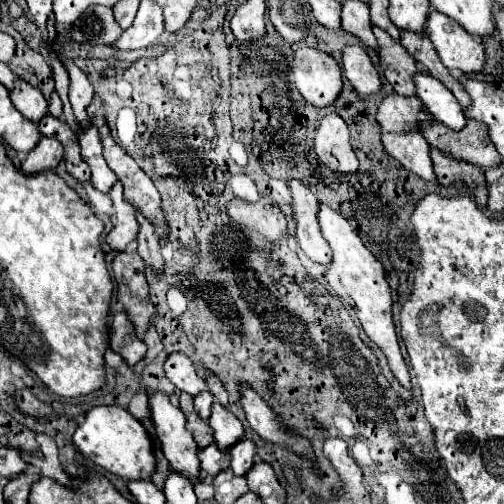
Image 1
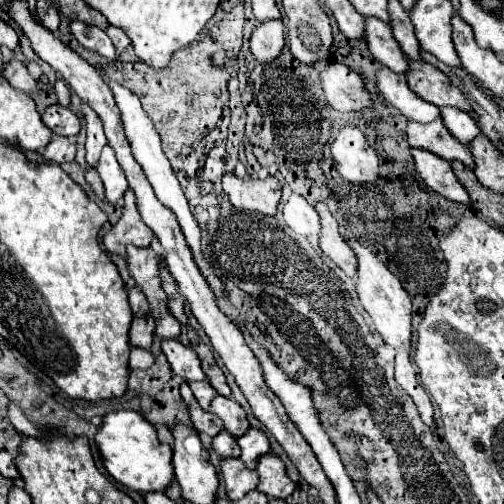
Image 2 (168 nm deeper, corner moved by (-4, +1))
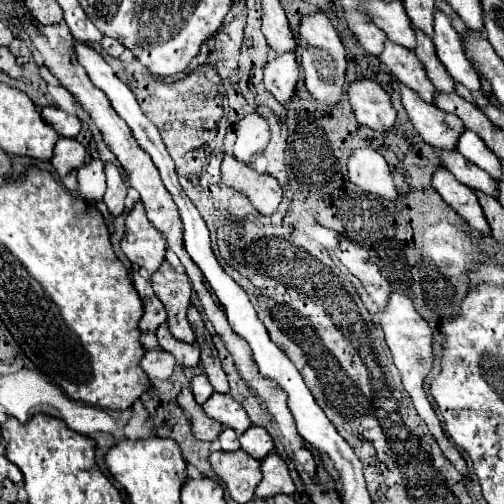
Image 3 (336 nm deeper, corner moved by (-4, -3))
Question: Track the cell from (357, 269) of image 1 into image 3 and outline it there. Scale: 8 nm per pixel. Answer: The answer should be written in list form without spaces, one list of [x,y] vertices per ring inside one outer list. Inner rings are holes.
[[[392,293],[392,299],[386,307],[386,311],[382,311],[382,321],[380,321],[382,329],[384,329],[384,335],[386,335],[386,343],[392,351],[392,357],[394,357],[394,365],[398,367],[400,375],[402,375],[402,383],[406,387],[406,391],[410,393],[412,401],[414,401],[414,407],[418,411],[418,415],[426,421],[430,433],[434,435],[434,439],[438,441],[442,453],[446,455],[448,461],[452,461],[452,465],[456,467],[456,471],[464,477],[468,477],[468,467],[466,467],[466,461],[462,459],[462,455],[458,453],[458,449],[448,441],[446,433],[442,431],[440,427],[440,421],[434,413],[434,407],[432,403],[428,401],[426,397],[426,391],[424,391],[424,381],[426,381],[426,375],[432,371],[432,363],[434,363],[434,333],[430,329],[430,325],[418,315],[418,311],[414,309],[412,301],[406,297],[406,295],[400,295],[400,293]]]

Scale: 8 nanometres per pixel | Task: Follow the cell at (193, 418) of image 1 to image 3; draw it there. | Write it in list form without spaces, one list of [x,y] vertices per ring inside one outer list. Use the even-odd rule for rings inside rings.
[[[182,389],[178,395],[178,403],[180,407],[184,407],[184,411],[190,413],[190,421],[192,421],[192,433],[196,439],[200,441],[216,441],[220,437],[220,433],[224,431],[224,425],[218,423],[216,419],[210,419],[204,409],[194,401],[194,395],[190,389]]]

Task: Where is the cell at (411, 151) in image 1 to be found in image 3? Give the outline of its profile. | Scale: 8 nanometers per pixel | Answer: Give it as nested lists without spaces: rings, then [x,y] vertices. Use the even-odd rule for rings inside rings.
[[[438,169],[438,173],[432,179],[432,185],[442,195],[442,199],[468,221],[468,225],[472,229],[490,237],[490,225],[488,225],[484,211],[478,203],[478,197],[472,189],[462,185],[448,169]]]

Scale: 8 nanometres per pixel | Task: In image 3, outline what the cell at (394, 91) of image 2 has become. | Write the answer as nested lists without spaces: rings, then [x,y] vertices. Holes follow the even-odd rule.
[[[400,87],[400,91],[404,109],[408,111],[408,117],[422,139],[432,147],[440,147],[442,151],[456,151],[456,143],[464,131],[464,123],[456,115],[448,115],[446,111],[424,103],[412,89]]]

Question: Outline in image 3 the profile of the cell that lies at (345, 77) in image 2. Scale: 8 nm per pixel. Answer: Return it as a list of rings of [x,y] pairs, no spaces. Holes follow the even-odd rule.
[[[356,81],[348,87],[348,99],[360,125],[374,131],[390,131],[396,121],[396,109],[390,95],[374,81]]]

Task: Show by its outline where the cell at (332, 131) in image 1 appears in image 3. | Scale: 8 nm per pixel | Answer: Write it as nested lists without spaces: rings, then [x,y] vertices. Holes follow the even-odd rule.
[[[356,149],[347,163],[347,168],[349,181],[360,189],[386,201],[394,201],[398,197],[392,181],[392,171],[378,151]]]

